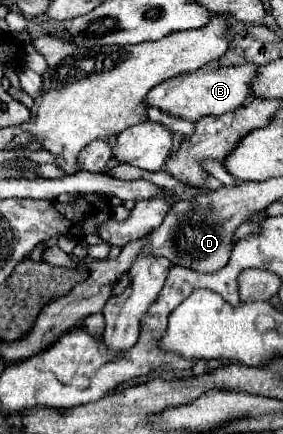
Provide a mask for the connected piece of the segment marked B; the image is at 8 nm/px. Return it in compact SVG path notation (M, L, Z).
M216 64L204 66L192 74L182 74L176 78L170 78L168 82L158 84L152 88L146 96L146 106L148 108L158 108L162 112L174 114L182 120L196 122L208 114L224 114L232 112L254 98L250 98L250 82L256 76L258 66L256 64L242 64L242 66L232 66L232 68L218 68Z

